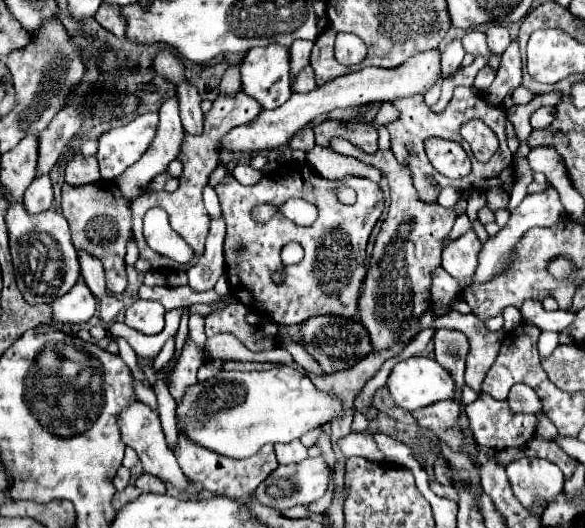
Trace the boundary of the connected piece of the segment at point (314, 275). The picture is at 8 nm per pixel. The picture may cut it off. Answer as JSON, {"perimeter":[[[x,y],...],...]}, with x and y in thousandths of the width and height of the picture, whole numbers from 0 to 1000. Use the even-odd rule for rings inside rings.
{"perimeter":[[[492,309],[456,328],[438,350],[414,350],[390,331],[366,354],[376,377],[376,396],[390,426],[390,449],[383,456],[383,494],[386,521],[393,528],[393,551],[400,566],[421,578],[427,589],[462,600],[462,608],[479,616],[509,616],[526,600],[540,597],[574,597],[598,608],[612,604],[612,563],[626,525],[626,464],[629,449],[656,400],[656,366],[646,347],[622,335],[588,335],[581,347],[598,350],[612,381],[598,392],[581,384],[557,384],[557,358],[540,358],[550,339],[530,309]],[[496,373],[516,373],[544,392],[544,415],[530,430],[499,426],[479,400],[455,422],[431,415],[431,396],[441,388],[468,388],[479,396]],[[506,456],[520,472],[520,491],[509,502],[485,502],[479,475],[489,460]],[[414,460],[417,475],[407,479],[403,464]],[[482,509],[485,536],[468,540],[465,517]]]}

